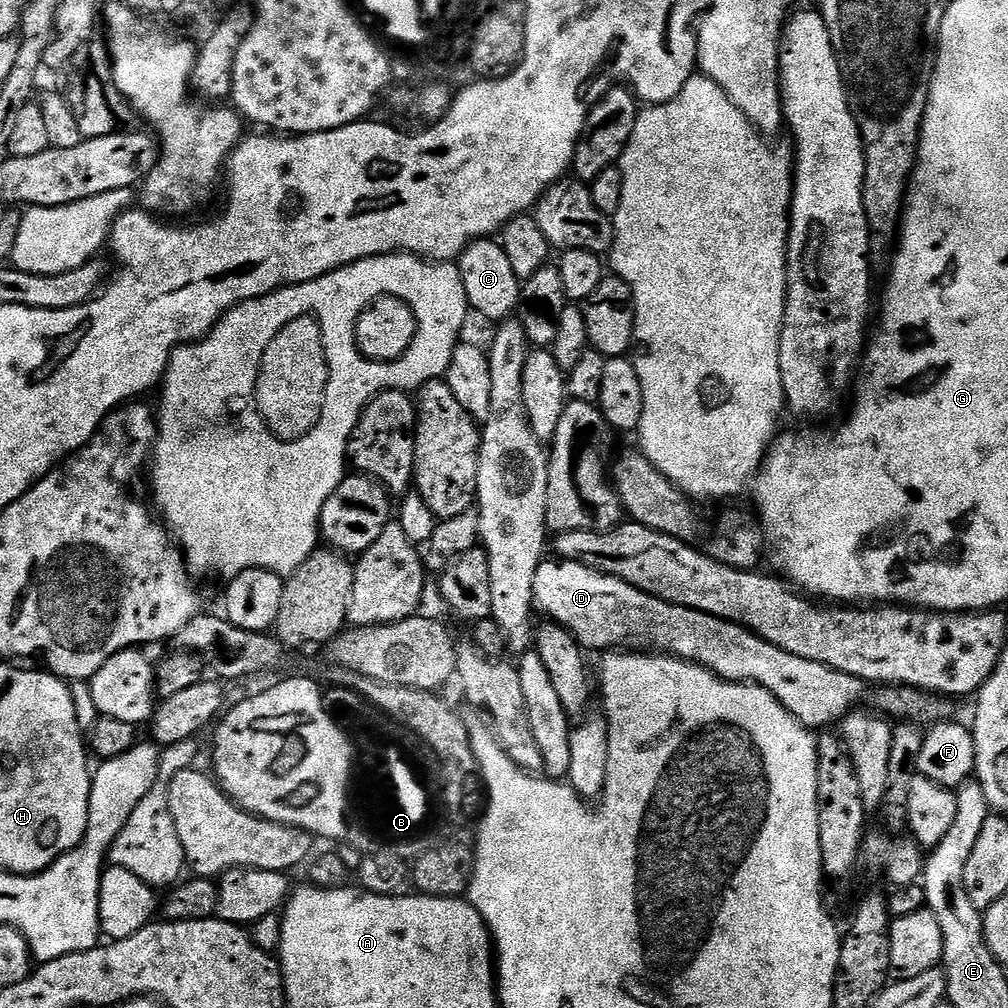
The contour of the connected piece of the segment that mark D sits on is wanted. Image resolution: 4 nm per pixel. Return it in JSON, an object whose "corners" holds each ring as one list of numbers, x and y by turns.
{"corners":[[559,558,541,560,534,574,532,603,537,613,545,612,548,615,545,617,551,623,561,624,585,650,609,647,612,650,635,650,640,654,671,654,677,660,687,660,689,664,698,664,708,669,722,680,757,684,759,688,774,694,774,698,778,698,778,702,782,702,782,706,786,706,786,710,790,710,790,714,794,714,794,718,798,718,798,722,802,722,810,730,831,729,828,727,832,723,835,725,843,721,849,712,863,705,860,703,864,700,866,684,857,676,839,672,830,666,822,666,822,662,810,662,810,658,798,658,798,654,790,654,766,642,741,624,693,608,671,604,654,594,638,590,638,586,630,586,630,582,622,582,622,578,607,576,604,572,587,568,578,562]]}

